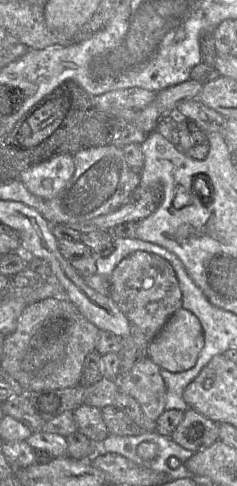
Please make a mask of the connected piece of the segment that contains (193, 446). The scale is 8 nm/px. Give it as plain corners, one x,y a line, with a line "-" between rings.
188,408
170,437
183,448
196,453
219,440
218,424

